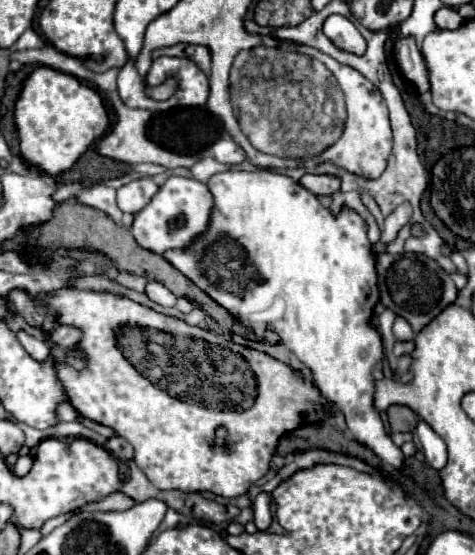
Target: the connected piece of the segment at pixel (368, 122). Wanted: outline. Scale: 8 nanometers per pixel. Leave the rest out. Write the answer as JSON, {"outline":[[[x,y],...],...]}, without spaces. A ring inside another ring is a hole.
{"outline":[[[297,46],[297,52],[321,60],[337,78],[337,82],[345,94],[345,100],[347,100],[349,118],[345,122],[345,132],[339,138],[339,142],[320,154],[321,164],[331,162],[331,164],[337,164],[337,168],[343,168],[349,174],[355,174],[359,178],[377,180],[383,174],[383,170],[387,168],[387,158],[389,158],[391,144],[393,144],[391,126],[389,126],[389,110],[387,110],[387,104],[385,104],[381,92],[361,72],[357,72],[355,68],[351,68],[347,64],[339,64],[337,60],[333,60],[331,56],[323,54],[319,50],[313,50],[307,46]]]}

